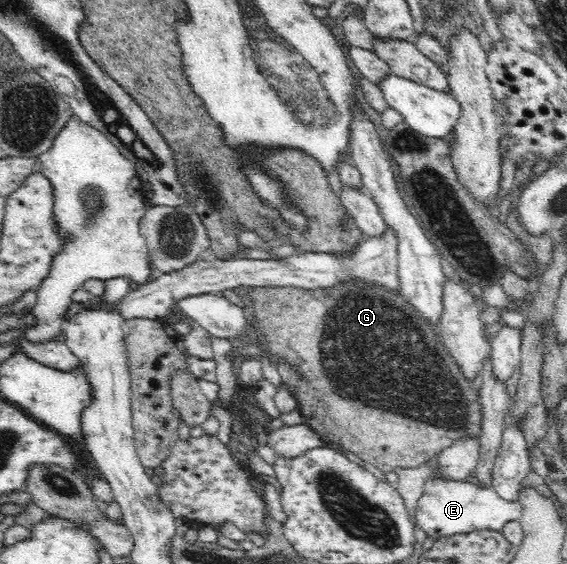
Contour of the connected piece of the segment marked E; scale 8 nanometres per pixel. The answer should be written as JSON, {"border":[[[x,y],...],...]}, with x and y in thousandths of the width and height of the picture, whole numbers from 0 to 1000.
{"border":[[[762,851],[751,862],[751,876],[741,883],[734,901],[734,929],[769,956],[797,949],[822,947],[845,940],[875,940],[885,943],[899,927],[922,920],[921,895],[914,890],[889,887],[871,867],[847,865],[811,855],[776,855]]]}

